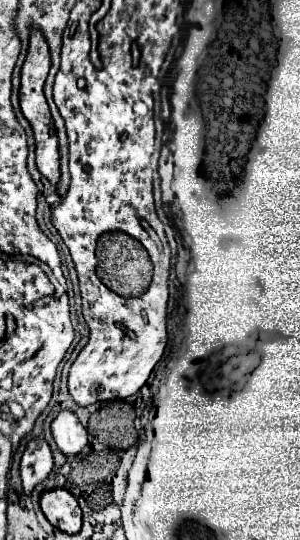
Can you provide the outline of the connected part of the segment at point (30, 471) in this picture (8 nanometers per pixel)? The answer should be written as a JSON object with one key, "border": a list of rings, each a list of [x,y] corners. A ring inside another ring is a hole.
{"border":[[[32,439],[20,461],[20,477],[24,483],[24,493],[30,495],[34,487],[50,477],[54,471],[54,457],[50,445],[44,439]]]}

